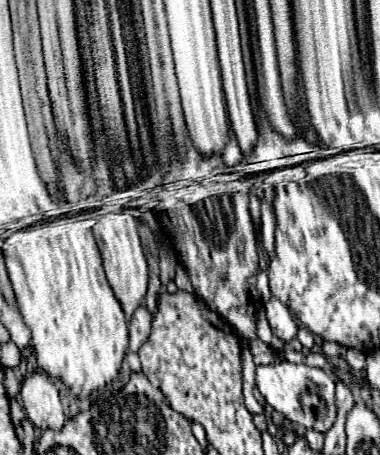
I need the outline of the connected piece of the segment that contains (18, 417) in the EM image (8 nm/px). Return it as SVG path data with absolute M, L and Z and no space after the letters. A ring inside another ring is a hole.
M17 399L10 400L10 414L13 424L15 426L22 426L25 412Z

